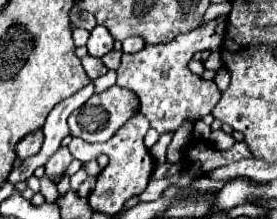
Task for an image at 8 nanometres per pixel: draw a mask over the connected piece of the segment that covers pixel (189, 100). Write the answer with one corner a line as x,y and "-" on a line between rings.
210,20
204,26
198,26
192,32
176,36
168,44
146,46
136,54
124,54
122,64
118,68
116,84
132,90
140,100
140,112
150,120
150,126
160,134
174,132
184,120
198,120
212,112
218,104
222,92
214,84
214,80
204,80
188,70
190,58
200,50
216,50
220,48
220,36
216,34
218,20

